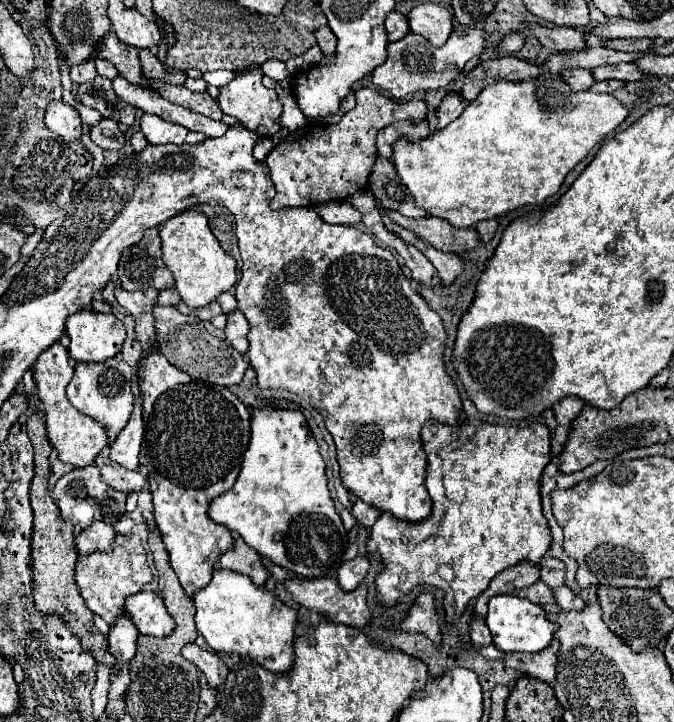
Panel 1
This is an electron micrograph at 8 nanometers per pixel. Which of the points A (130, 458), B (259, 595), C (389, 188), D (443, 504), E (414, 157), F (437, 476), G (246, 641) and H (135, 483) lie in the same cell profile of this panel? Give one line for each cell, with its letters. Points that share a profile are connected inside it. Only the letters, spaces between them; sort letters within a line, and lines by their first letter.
A
B G
C
D F
E
H

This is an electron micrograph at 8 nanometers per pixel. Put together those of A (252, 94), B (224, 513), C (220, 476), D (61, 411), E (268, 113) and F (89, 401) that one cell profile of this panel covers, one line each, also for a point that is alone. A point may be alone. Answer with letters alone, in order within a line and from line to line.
A E
B
C
D
F

